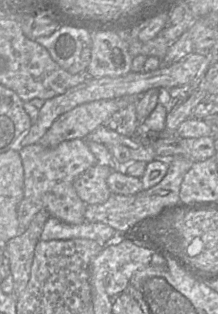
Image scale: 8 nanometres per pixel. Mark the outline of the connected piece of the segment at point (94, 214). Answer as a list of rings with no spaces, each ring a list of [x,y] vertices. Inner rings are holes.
[[[182,155],[163,159],[169,162],[169,169],[165,177],[157,185],[134,195],[112,193],[105,203],[88,205],[85,211],[86,221],[105,223],[117,232],[124,233],[142,218],[155,214],[167,206],[178,203],[180,201],[179,194],[182,181],[194,162]]]

